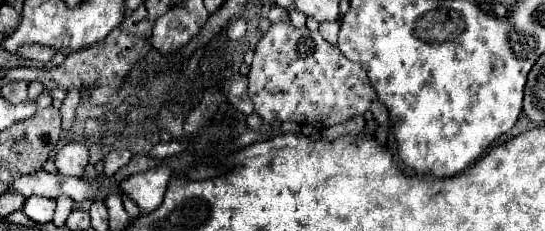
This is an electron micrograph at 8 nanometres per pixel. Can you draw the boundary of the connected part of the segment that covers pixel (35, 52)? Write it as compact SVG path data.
M31 44L31 46L25 46L23 50L19 50L19 54L21 54L21 56L25 56L25 58L29 58L29 60L37 60L37 62L41 62L41 64L49 66L49 64L51 64L51 60L53 60L53 56L55 56L55 48L51 48L51 50L49 50L49 46Z

